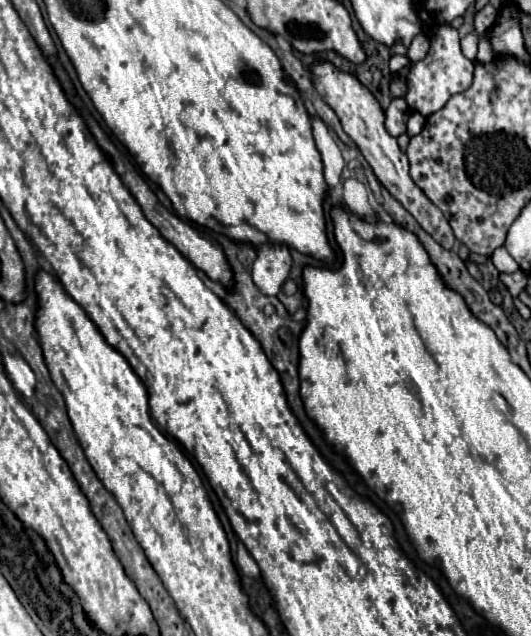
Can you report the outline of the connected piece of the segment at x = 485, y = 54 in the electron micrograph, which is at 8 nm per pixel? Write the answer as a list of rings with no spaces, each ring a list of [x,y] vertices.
[[[481,37],[479,39],[479,53],[477,53],[475,63],[489,63],[489,61],[493,61],[493,49],[489,45],[489,37]]]

